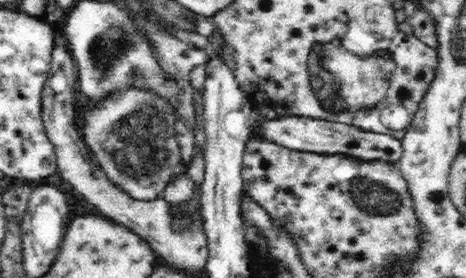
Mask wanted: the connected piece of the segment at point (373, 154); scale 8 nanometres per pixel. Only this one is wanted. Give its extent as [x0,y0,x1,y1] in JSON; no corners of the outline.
[256,117,404,162]

